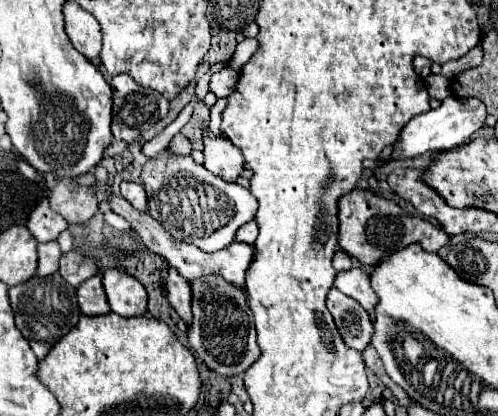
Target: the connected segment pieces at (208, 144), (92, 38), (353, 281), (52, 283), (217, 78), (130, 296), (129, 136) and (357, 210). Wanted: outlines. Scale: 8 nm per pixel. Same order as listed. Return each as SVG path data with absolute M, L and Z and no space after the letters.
M204 127L202 139L204 139L204 157L206 157L204 167L214 175L222 175L226 179L236 181L244 165L240 149L224 133L214 135L210 127Z
M66 1L62 5L62 13L64 13L64 29L72 45L86 59L96 59L102 49L102 33L98 21L72 1Z
M352 267L350 271L342 271L336 275L334 287L340 289L342 293L350 295L352 299L356 299L368 311L370 319L374 321L374 315L376 315L374 309L378 305L378 295L374 293L366 271L362 271L360 267Z
M54 273L50 277L32 277L22 285L10 287L10 303L16 315L16 327L30 341L30 347L36 353L38 361L42 361L54 343L62 339L80 319L76 287L66 283L60 273Z
M224 67L210 77L210 91L216 97L228 97L234 91L236 83L238 83L238 71Z
M106 269L102 271L102 283L114 313L122 317L134 317L146 313L146 301L148 301L146 289L130 273L118 269Z
M126 73L116 75L116 77L112 77L110 85L112 85L112 95L114 95L114 105L112 105L112 135L116 139L122 139L126 143L134 143L156 121L160 121L162 117L166 117L166 113L168 113L168 101L160 93L156 93L154 89L138 85L130 75L126 75Z
M354 189L350 195L342 197L342 203L338 203L338 209L340 209L338 211L338 221L340 221L338 245L344 253L348 253L350 257L356 257L366 267L376 267L382 259L386 259L388 255L412 243L420 243L424 251L434 253L440 247L444 247L448 241L448 235L434 223L422 217L408 215L406 211L398 207L396 201L378 197L372 191Z

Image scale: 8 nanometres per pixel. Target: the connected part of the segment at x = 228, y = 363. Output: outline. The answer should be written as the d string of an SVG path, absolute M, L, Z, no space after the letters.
M210 275L202 279L192 279L192 325L188 327L188 343L196 355L208 365L208 369L232 377L244 373L250 363L260 357L260 347L256 345L254 315L248 307L246 293L236 289L220 275Z

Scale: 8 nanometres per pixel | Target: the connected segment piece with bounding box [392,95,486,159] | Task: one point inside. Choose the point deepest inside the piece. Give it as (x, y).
(453, 123)

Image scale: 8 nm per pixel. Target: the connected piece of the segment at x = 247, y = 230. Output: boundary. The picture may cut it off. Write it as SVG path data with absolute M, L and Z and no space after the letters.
M248 221L246 225L242 225L238 231L236 231L236 241L240 241L240 243L248 243L248 245L252 245L254 241L256 241L256 235L258 235L258 225L254 223L254 221Z

